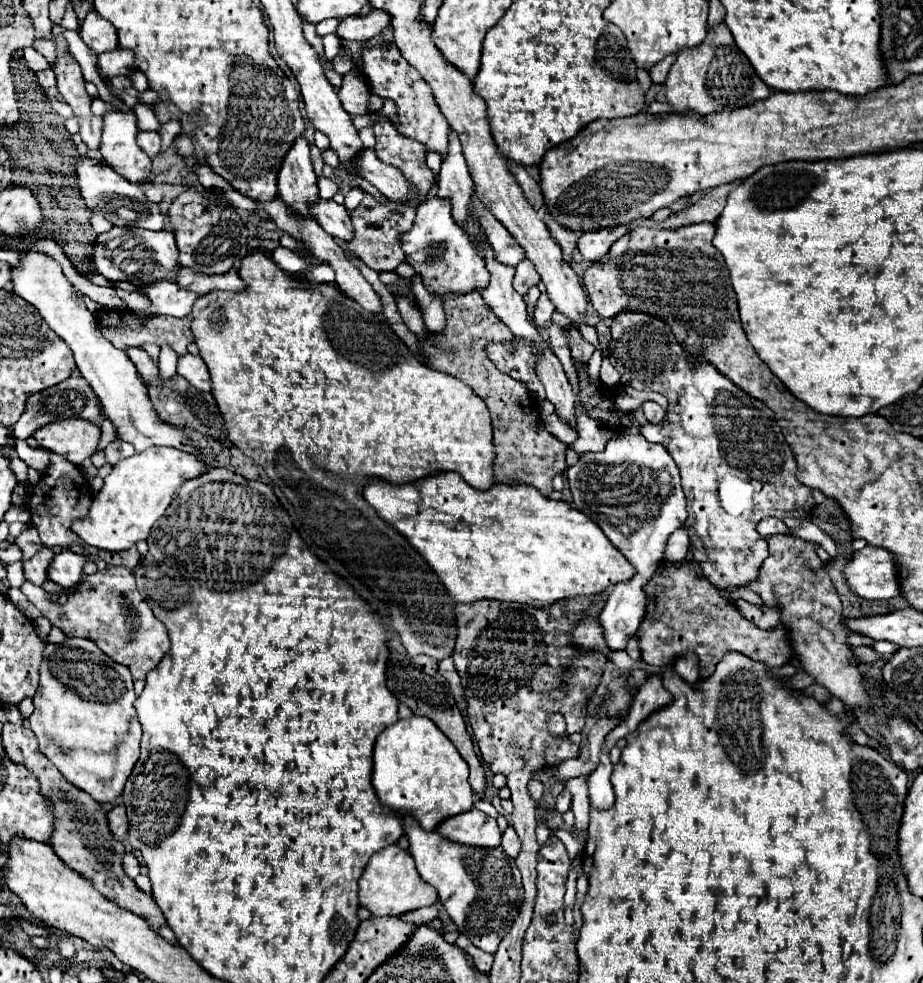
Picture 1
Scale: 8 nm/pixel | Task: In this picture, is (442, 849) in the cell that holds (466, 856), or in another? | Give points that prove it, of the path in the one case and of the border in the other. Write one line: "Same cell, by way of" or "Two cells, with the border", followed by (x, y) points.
Same cell, by way of (454, 854)

